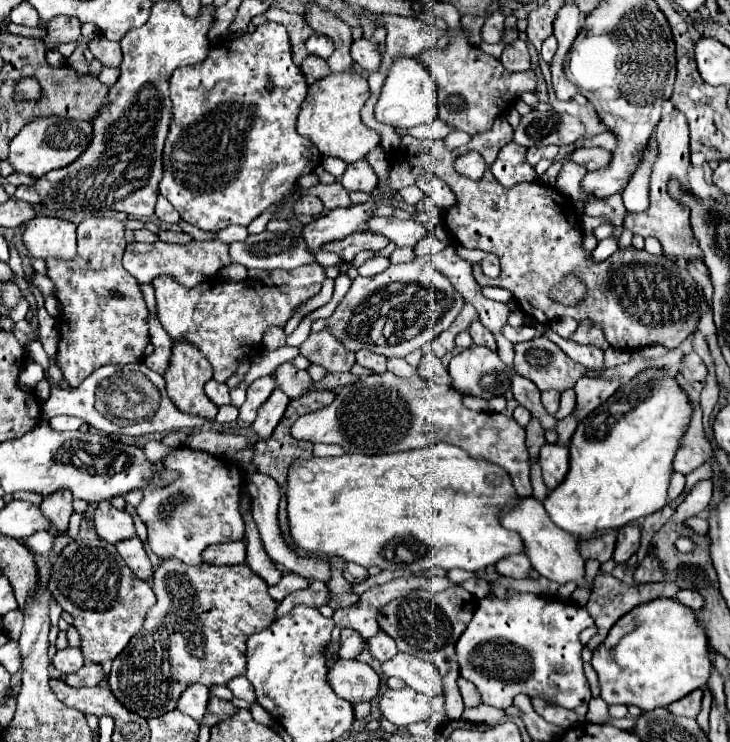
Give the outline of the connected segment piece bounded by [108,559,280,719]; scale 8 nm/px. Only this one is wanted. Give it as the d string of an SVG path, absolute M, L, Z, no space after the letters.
M162 561L154 571L156 605L148 609L140 633L124 647L120 657L112 661L108 675L114 697L140 717L160 717L176 709L178 697L192 683L202 683L208 689L226 685L230 679L246 673L246 639L266 629L276 617L276 603L268 595L268 585L246 563L244 565L198 565L188 567L182 561Z

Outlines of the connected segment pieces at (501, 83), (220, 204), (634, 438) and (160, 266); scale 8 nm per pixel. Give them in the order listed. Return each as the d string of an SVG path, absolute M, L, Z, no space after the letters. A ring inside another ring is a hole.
M436 1L431 6L431 12L434 17L442 18L451 30L451 40L446 51L430 49L418 55L426 65L426 69L432 73L434 83L438 87L438 117L454 125L458 131L466 131L470 135L484 133L492 127L496 117L504 115L514 105L514 101L522 93L536 91L538 77L532 69L518 73L508 71L500 63L500 59L464 41L459 32L460 13L453 5Z
M270 21L260 25L254 33L246 33L240 39L232 39L224 45L218 45L218 47L210 49L208 57L202 63L180 67L172 73L172 77L170 77L172 121L170 121L170 131L168 131L168 137L166 137L164 157L162 157L164 175L160 179L158 189L176 207L176 211L180 213L180 217L186 223L196 225L198 229L204 229L204 231L214 231L214 233L226 229L230 223L248 227L250 221L256 219L264 209L268 209L272 203L280 201L282 195L290 193L294 189L298 177L310 173L312 164L320 164L321 154L318 149L310 142L310 139L298 135L298 131L296 131L296 117L298 117L302 101L306 99L306 91L308 91L308 85L306 85L306 79L304 79L300 67L296 67L296 63L292 61L292 49L290 49L290 41L288 41L288 33L286 33L284 25L270 23Z
M644 369L626 381L610 399L596 407L588 417L578 423L570 441L570 471L566 479L546 497L544 507L550 519L572 533L590 535L598 529L624 527L636 519L660 511L668 503L668 483L674 473L672 461L682 445L682 437L690 427L692 403L680 379L666 369Z
M156 241L156 243L130 243L126 247L124 253L124 267L126 271L136 277L140 283L152 283L152 277L160 275L160 273L168 273L174 275L182 285L186 287L194 287L200 281L212 279L222 267L230 265L230 253L228 253L228 245L222 241L210 241L210 243L200 243L200 241L192 241L188 245L174 245L174 243L164 243L164 241Z

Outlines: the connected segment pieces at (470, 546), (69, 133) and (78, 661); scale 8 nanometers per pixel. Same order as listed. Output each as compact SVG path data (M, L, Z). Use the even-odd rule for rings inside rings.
M436 441L430 443L422 449L412 449L412 451L402 451L402 453L392 453L392 455L342 455L342 457L312 457L312 461L298 461L296 465L292 465L292 469L288 471L288 487L286 487L286 495L288 495L288 521L290 521L290 531L292 531L292 539L296 543L296 547L300 547L304 553L308 555L324 555L324 557L332 557L338 555L344 561L354 561L362 567L380 567L380 569L408 569L412 573L420 573L426 569L434 569L434 567L442 567L442 569L466 569L466 571L482 571L488 565L496 565L500 559L510 557L510 555L518 555L524 551L524 543L522 537L516 531L508 531L500 525L500 511L504 511L504 507L508 503L512 503L512 507L518 503L518 495L516 489L512 485L510 475L498 467L492 465L488 461L482 459L472 459L464 449L444 443L444 441Z
M36 117L12 139L8 161L18 173L42 177L52 169L62 169L74 163L88 149L90 141L92 141L92 121L62 119L62 117ZM50 143L58 143L58 147L52 147Z
M66 647L66 649L62 649L62 651L56 651L56 655L54 655L54 659L52 659L52 665L54 665L62 675L68 675L68 673L76 673L76 671L84 665L84 659L82 659L80 649Z

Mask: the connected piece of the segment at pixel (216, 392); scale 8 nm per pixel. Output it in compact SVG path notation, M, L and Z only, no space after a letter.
M210 379L210 381L204 385L204 391L206 391L206 395L210 397L210 401L212 401L214 405L218 405L218 407L230 403L230 393L228 393L228 385L226 385L226 383L216 383L214 379Z

